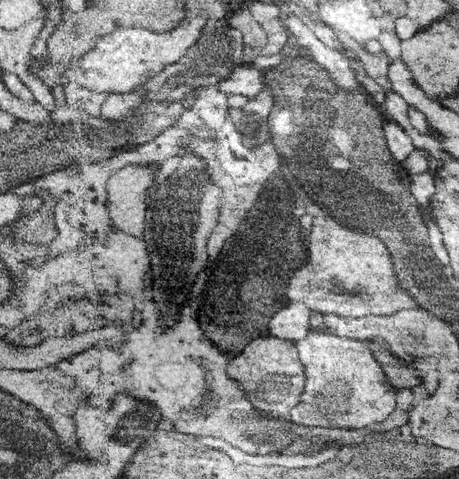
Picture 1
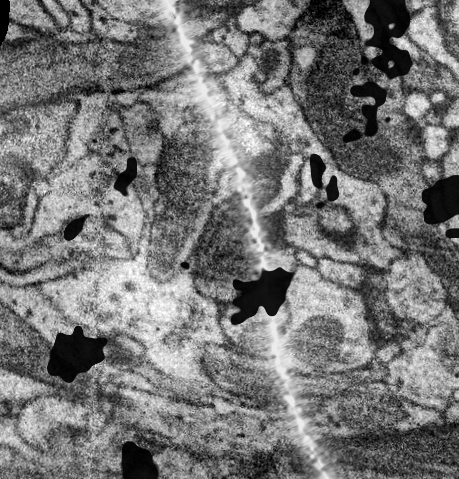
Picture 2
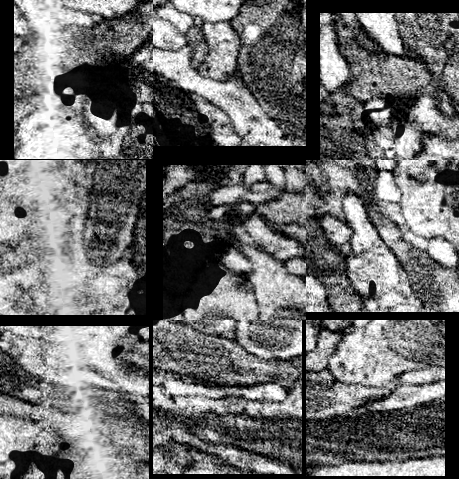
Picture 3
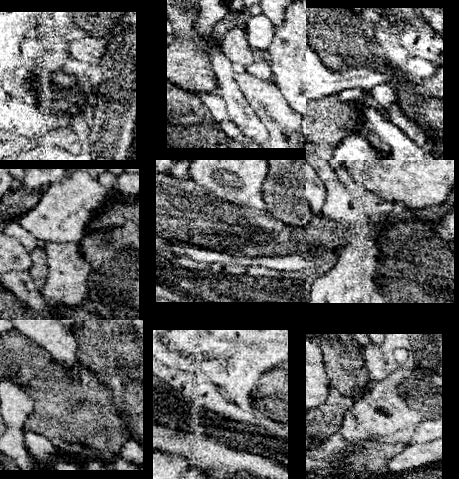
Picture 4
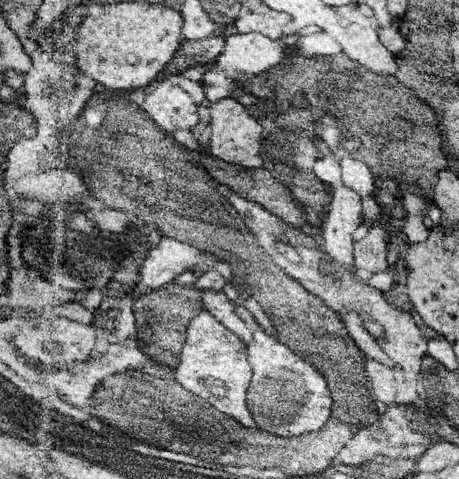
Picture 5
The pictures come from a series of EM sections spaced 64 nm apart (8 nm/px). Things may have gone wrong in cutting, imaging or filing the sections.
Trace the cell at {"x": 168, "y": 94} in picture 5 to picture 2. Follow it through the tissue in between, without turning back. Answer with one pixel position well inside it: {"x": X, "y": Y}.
{"x": 222, "y": 61}

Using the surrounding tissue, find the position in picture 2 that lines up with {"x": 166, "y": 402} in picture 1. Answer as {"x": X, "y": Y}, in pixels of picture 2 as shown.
{"x": 157, "y": 335}

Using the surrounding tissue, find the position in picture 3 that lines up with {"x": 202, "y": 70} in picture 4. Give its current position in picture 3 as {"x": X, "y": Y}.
{"x": 326, "y": 198}

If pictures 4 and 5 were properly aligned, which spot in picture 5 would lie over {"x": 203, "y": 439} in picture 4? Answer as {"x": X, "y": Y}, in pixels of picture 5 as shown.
{"x": 51, "y": 445}

